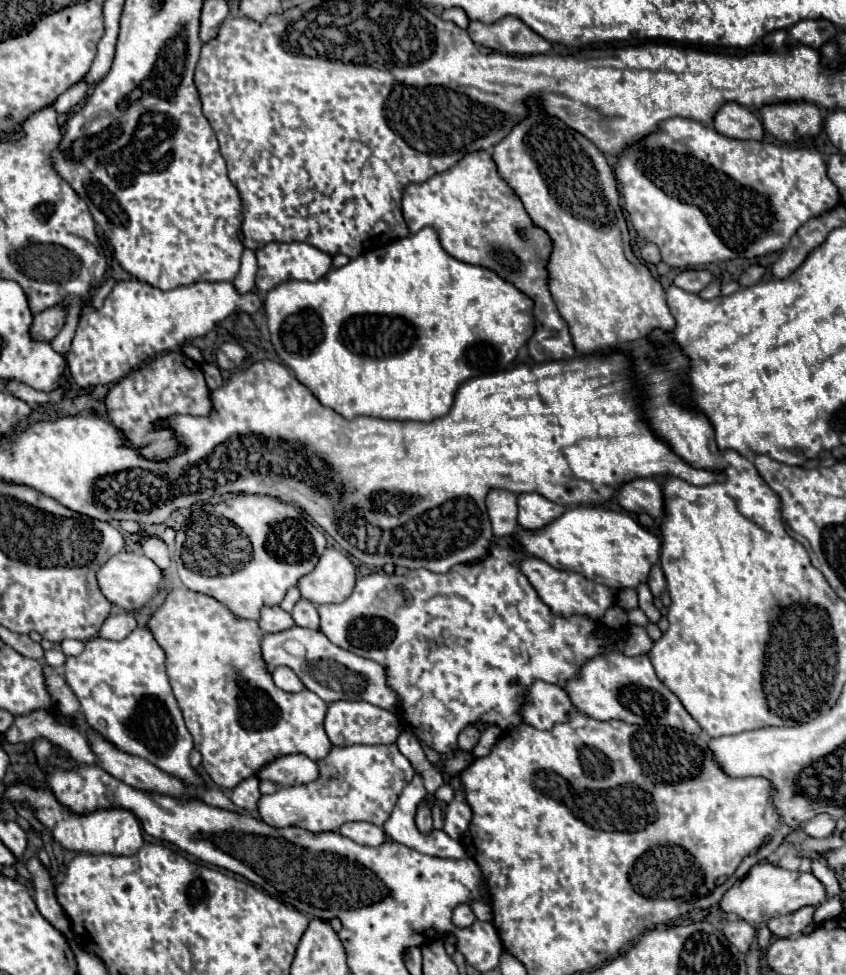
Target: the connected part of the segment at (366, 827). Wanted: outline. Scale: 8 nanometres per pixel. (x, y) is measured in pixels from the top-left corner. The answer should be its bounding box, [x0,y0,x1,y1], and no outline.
[340,822,386,846]

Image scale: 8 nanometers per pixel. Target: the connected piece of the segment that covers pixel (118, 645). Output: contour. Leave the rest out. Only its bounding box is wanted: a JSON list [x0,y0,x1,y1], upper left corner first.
[64,628,202,784]

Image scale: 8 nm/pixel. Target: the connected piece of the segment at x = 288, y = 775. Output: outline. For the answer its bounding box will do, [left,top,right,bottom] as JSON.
[258,754,316,786]

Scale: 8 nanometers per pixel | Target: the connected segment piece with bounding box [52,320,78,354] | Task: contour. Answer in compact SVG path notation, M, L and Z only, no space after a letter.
M66 320L64 328L60 330L60 334L52 340L52 348L54 348L56 352L66 354L66 352L70 350L70 342L72 342L72 336L74 336L74 332L76 332L76 324L78 324L78 320Z

